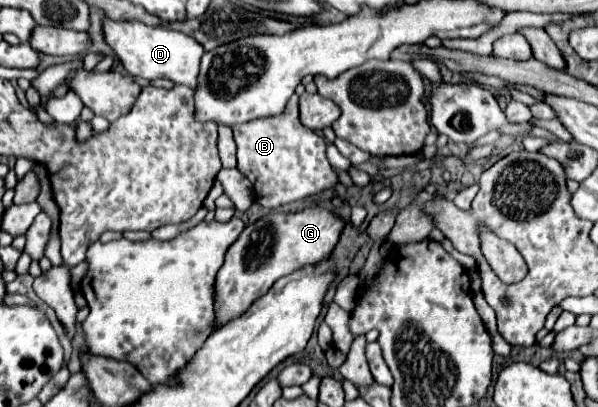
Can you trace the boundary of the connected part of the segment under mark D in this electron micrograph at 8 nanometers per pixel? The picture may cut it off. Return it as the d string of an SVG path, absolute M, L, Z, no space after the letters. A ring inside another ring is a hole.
M108 17L102 23L102 31L104 31L104 41L110 45L114 55L122 61L124 69L132 77L140 77L146 81L164 77L172 79L174 83L188 85L192 89L196 87L196 77L204 47L196 43L192 37L180 31L168 31L164 27L148 27L140 21L112 21Z

